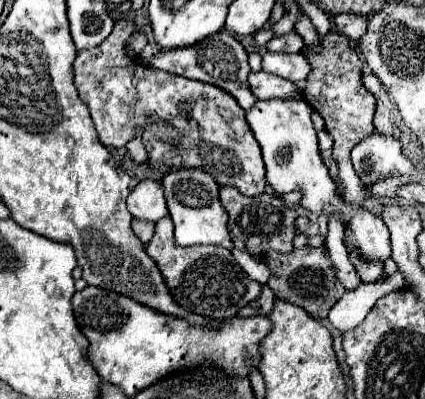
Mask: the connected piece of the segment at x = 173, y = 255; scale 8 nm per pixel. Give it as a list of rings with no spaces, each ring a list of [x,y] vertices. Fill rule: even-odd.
[[[163,217],[155,223],[155,235],[147,243],[149,257],[155,259],[165,283],[169,285],[175,301],[191,313],[199,313],[203,317],[227,319],[239,313],[249,301],[259,297],[259,283],[251,281],[243,269],[235,263],[229,249],[215,245],[195,245],[195,247],[179,247],[173,239],[173,221],[171,217]]]

